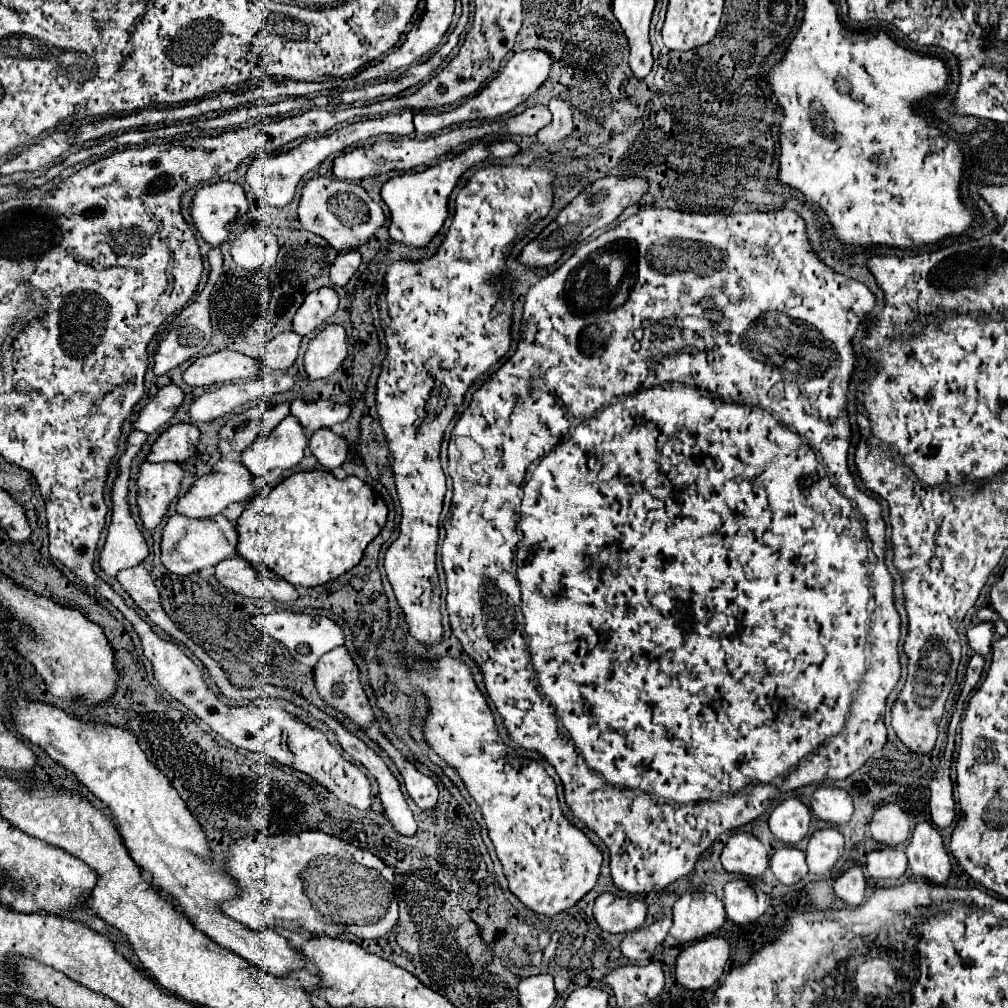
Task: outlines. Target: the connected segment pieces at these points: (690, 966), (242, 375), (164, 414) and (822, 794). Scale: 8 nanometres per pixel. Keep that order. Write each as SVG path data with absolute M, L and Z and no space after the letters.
M707 938L691 944L677 958L677 982L691 990L711 988L725 972L729 956L731 948L723 938Z
M221 350L203 358L197 358L185 372L183 382L189 386L211 386L221 382L235 382L259 376L261 364L245 354Z
M175 384L163 386L157 392L157 396L153 398L153 402L149 402L141 410L141 414L135 422L135 428L145 434L157 432L163 424L167 424L173 418L173 414L181 406L181 402L183 402L183 390L179 386L175 386Z
M821 786L819 790L815 790L811 808L819 820L825 820L835 826L847 824L853 814L851 796L841 788L829 788L829 786Z

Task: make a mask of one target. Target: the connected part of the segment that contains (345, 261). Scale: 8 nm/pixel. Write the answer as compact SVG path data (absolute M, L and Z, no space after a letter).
M351 250L343 256L337 256L337 260L333 262L331 272L329 272L331 282L335 286L345 286L351 280L351 276L357 272L359 264L361 264L361 254L357 250Z

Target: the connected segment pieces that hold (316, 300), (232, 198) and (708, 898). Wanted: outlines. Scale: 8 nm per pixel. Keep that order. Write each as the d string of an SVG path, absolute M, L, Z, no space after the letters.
M319 288L311 294L307 294L305 302L297 310L293 318L293 330L301 336L311 334L315 328L319 328L329 316L335 314L339 306L339 296L333 288Z
M217 182L203 186L193 196L191 214L203 240L211 246L221 246L229 240L231 224L249 210L249 200L239 184Z
M711 892L683 894L673 906L673 926L669 934L685 944L717 932L725 922L723 902Z

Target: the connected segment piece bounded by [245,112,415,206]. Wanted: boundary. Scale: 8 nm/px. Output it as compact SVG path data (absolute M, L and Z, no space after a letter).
M401 112L401 114L391 114L391 116L383 116L377 120L363 120L363 122L353 122L345 128L341 128L339 132L333 132L329 136L323 138L315 138L315 140L307 140L303 144L299 144L297 148L285 152L285 154L277 154L277 156L259 156L247 170L247 182L251 184L253 194L259 200L269 202L271 206L287 206L295 192L299 182L303 180L303 176L307 172L311 172L313 168L319 168L321 162L331 156L333 152L341 152L345 148L351 148L357 142L363 142L371 136L379 136L379 134L395 134L395 136L409 136L415 132L413 126L413 112Z

